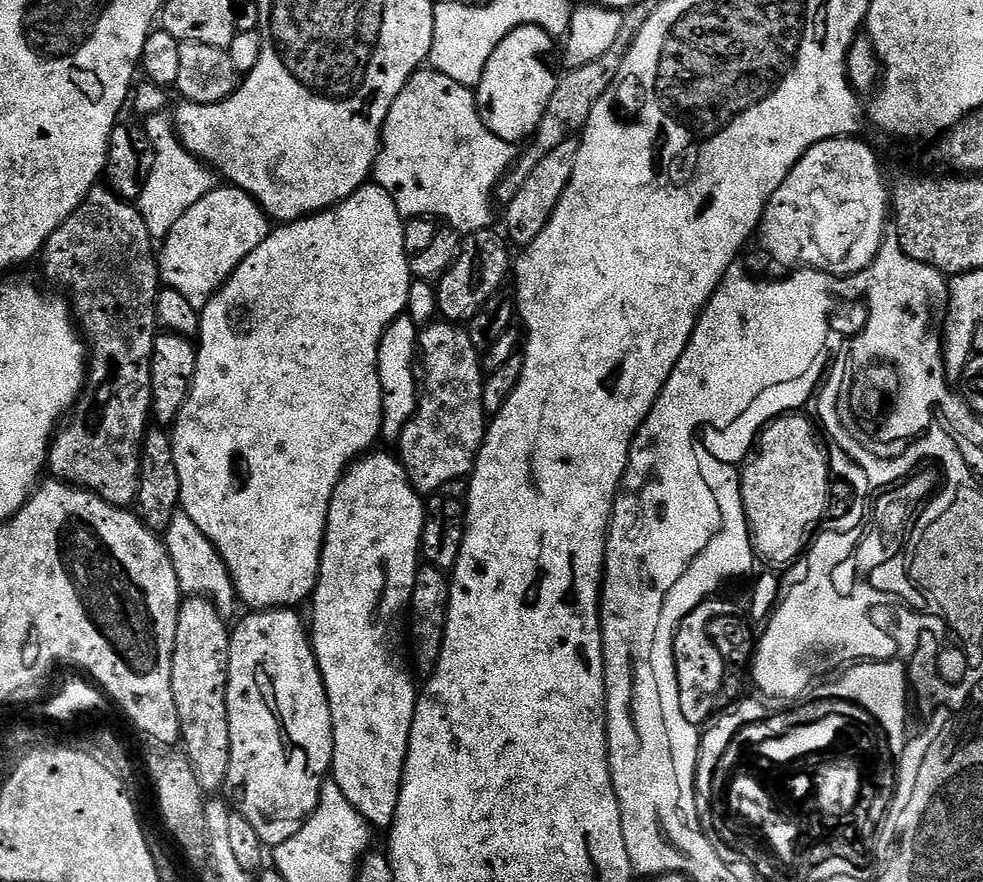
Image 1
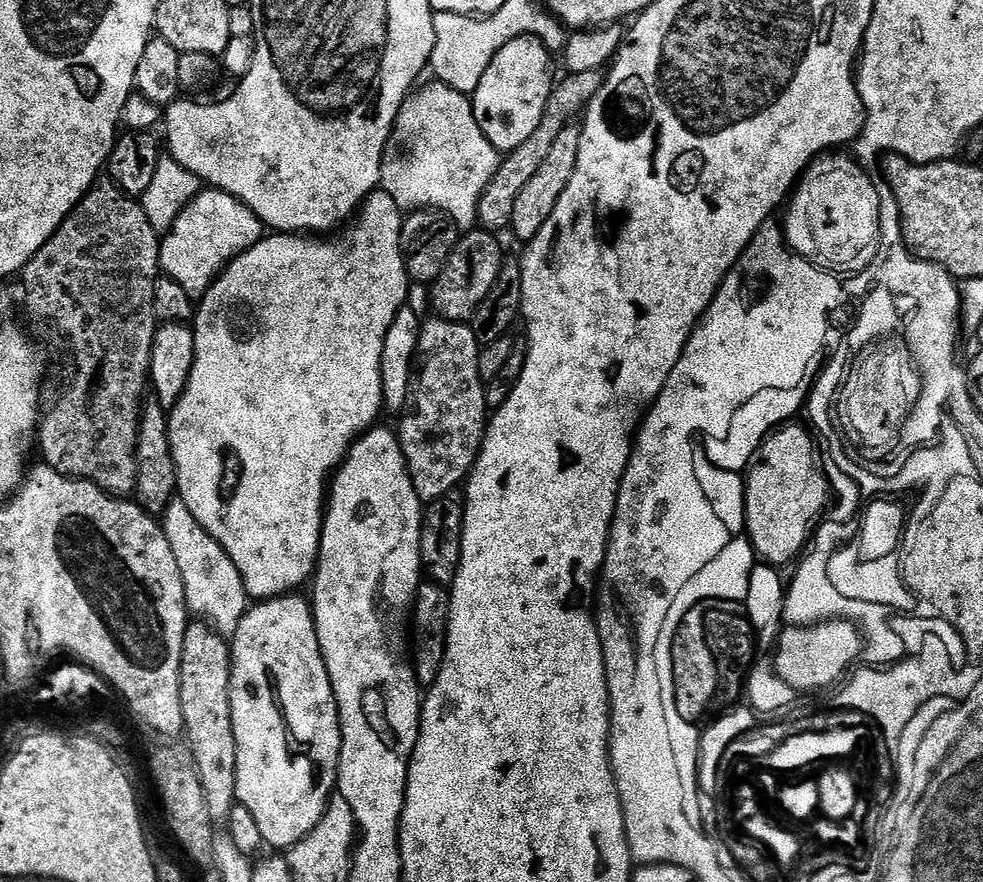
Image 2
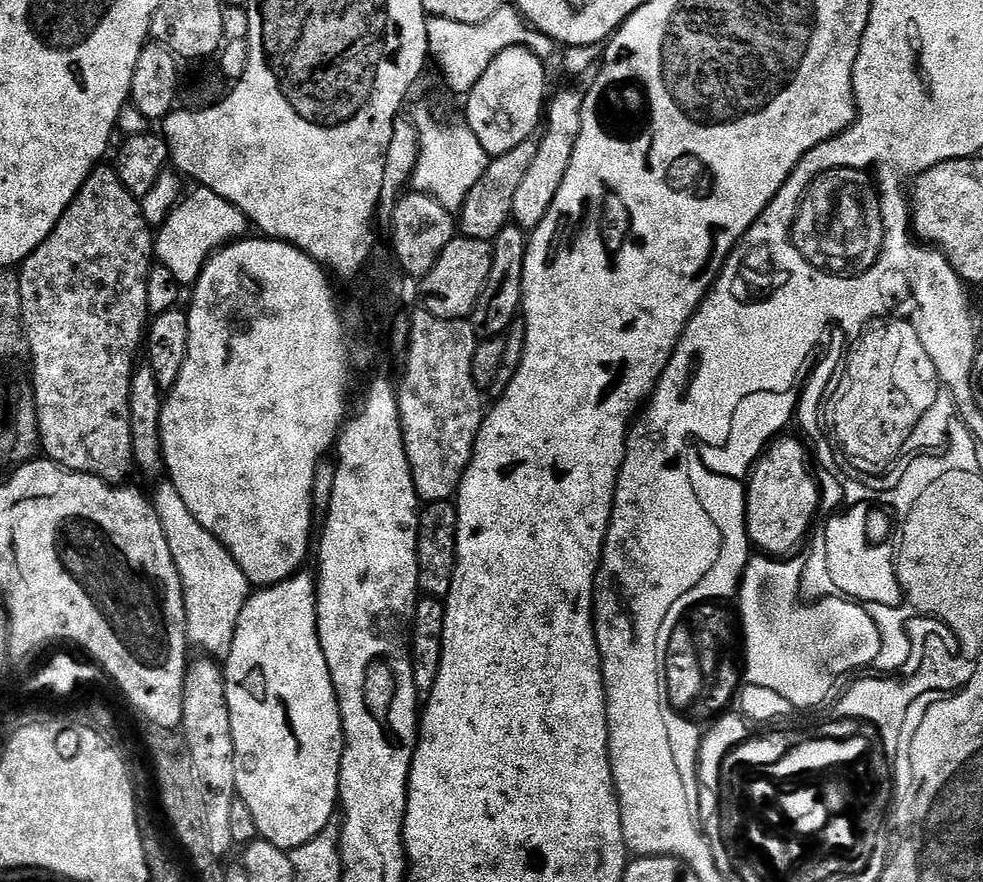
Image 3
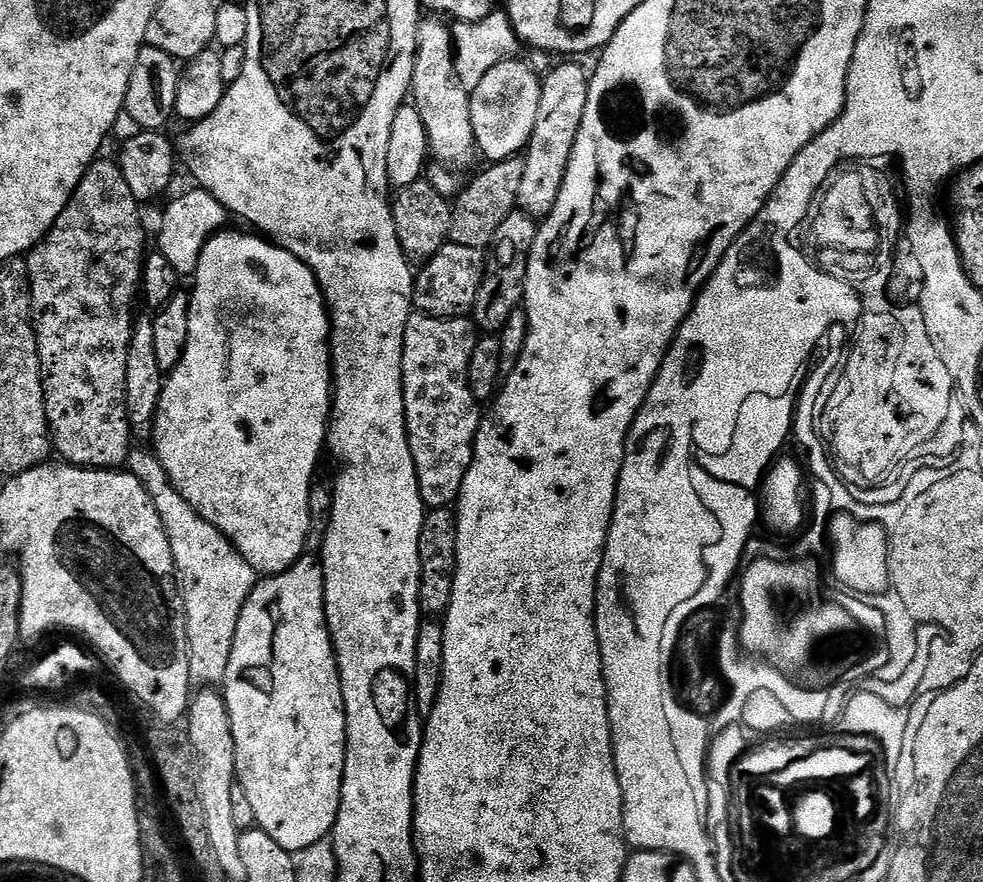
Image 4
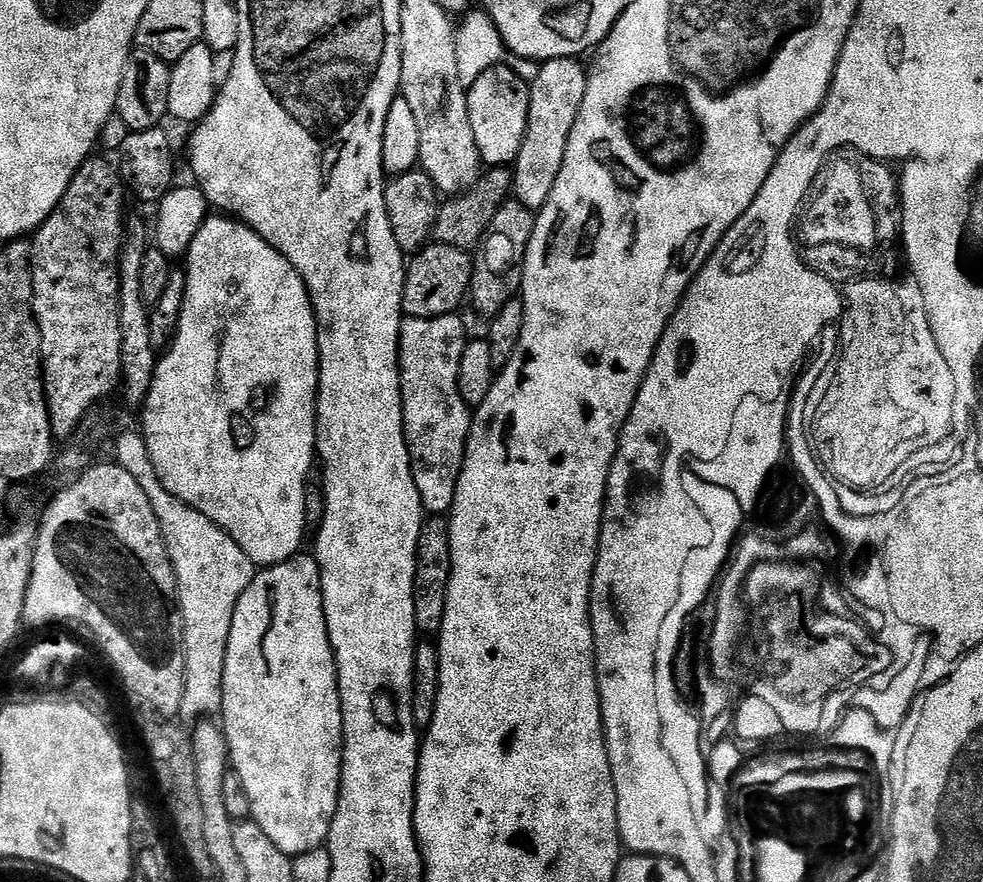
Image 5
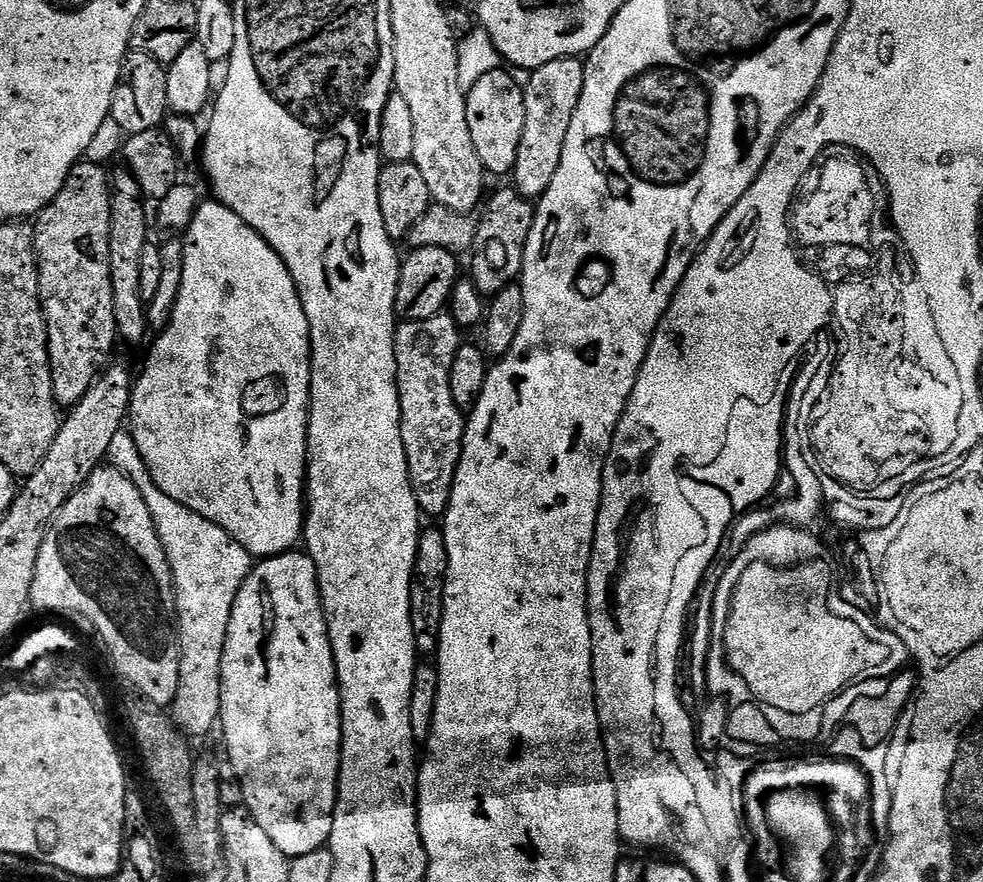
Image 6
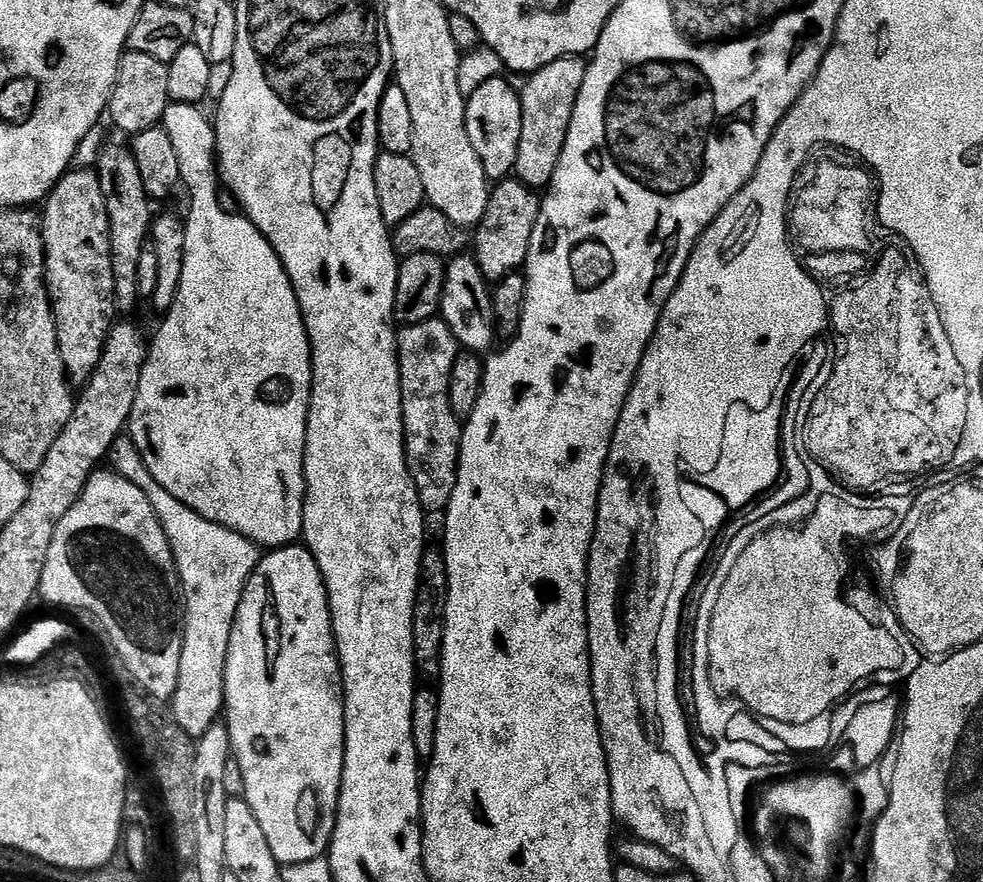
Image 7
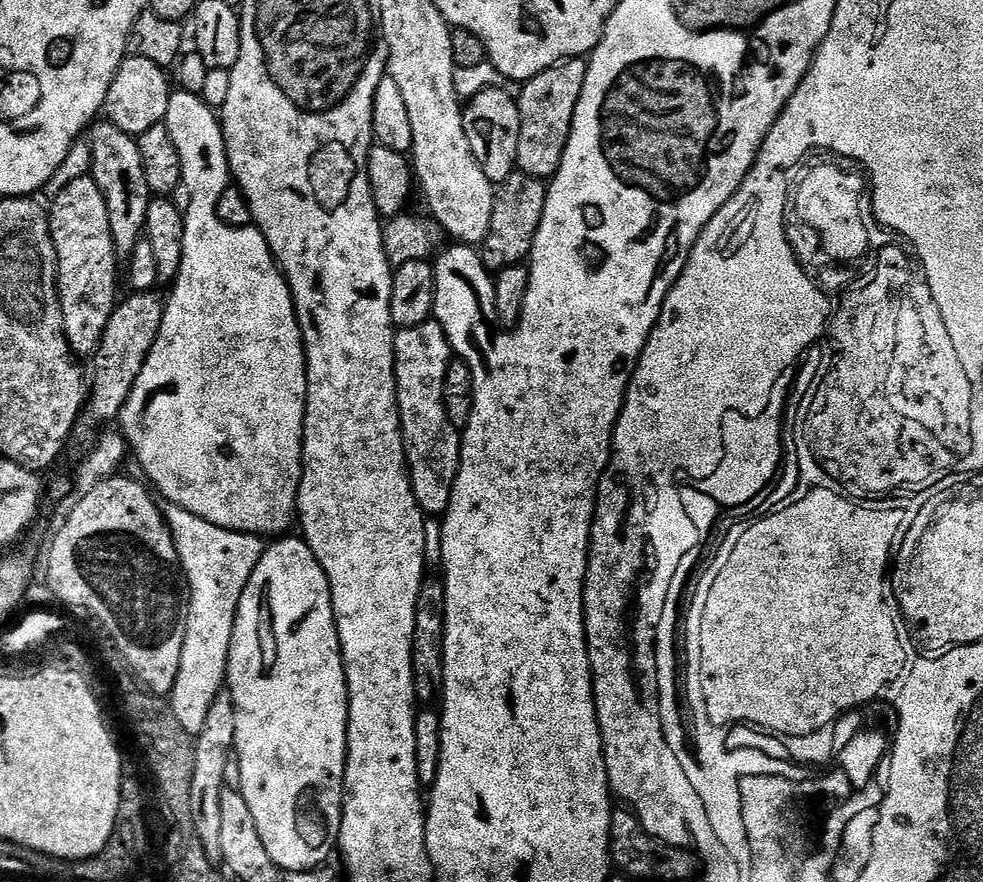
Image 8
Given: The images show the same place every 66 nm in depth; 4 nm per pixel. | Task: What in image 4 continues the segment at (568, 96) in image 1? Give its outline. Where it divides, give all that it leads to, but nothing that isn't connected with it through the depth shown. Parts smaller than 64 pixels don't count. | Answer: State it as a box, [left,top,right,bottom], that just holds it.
[448,156,523,250]

